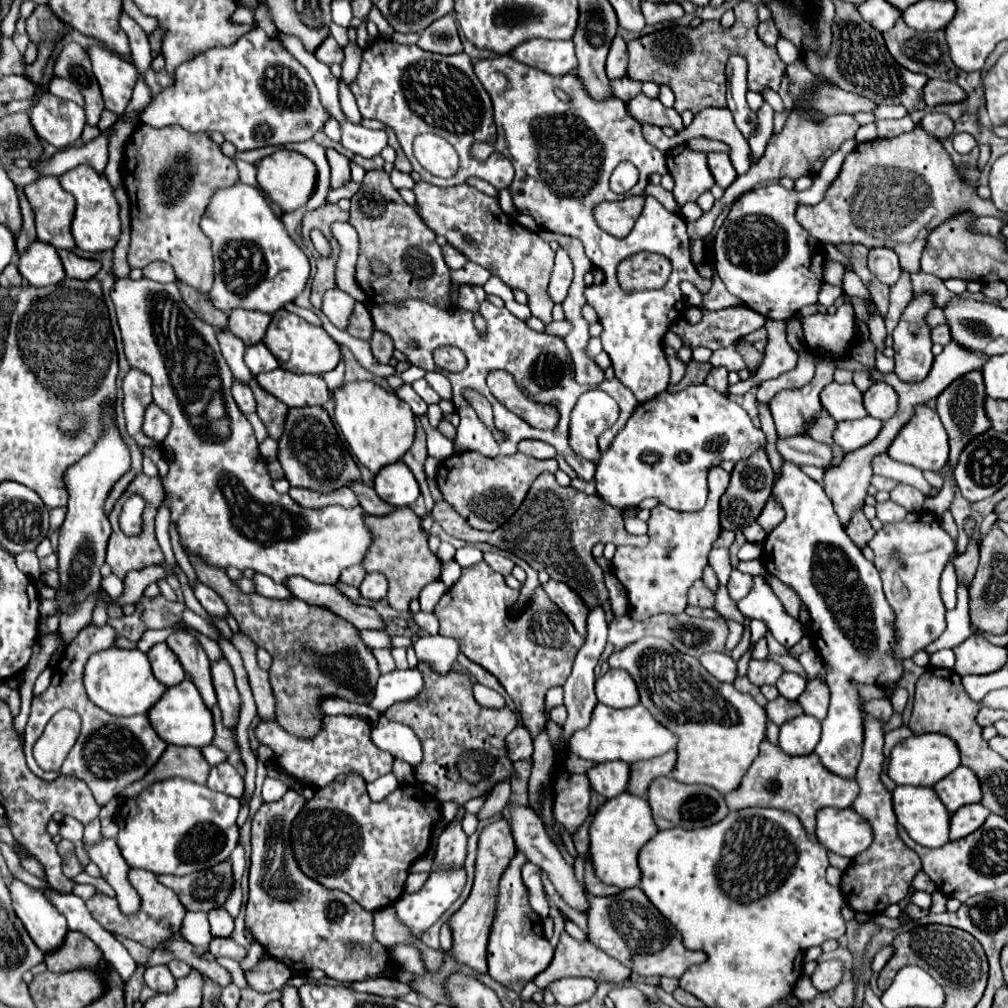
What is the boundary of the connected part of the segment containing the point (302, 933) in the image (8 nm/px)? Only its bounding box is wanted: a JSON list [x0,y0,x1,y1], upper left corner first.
[245,790,391,982]

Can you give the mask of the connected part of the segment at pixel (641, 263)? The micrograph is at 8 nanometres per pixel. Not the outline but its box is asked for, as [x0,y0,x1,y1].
[617,252,671,290]

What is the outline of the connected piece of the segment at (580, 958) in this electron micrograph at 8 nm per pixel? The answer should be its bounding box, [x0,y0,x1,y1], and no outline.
[533,932,631,990]

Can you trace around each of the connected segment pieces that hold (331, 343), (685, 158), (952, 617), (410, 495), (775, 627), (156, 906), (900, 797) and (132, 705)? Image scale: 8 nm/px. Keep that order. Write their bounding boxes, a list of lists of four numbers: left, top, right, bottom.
[[263,310,341,374],[667,144,715,206],[924,583,973,654],[375,460,419,506],[737,576,805,648],[85,868,187,948],[893,786,949,848],[85,648,167,716]]

